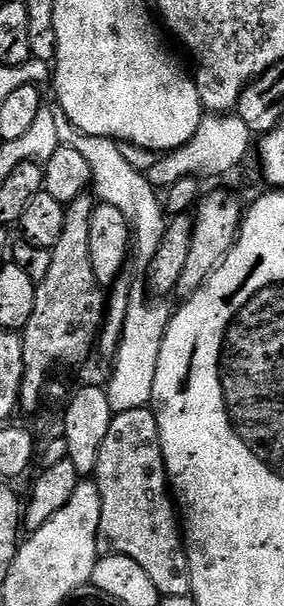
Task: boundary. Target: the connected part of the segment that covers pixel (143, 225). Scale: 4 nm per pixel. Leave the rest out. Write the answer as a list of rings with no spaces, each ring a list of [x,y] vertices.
[[[51,105],[48,110],[48,118],[54,121],[54,134],[59,143],[76,149],[82,153],[84,160],[92,167],[93,183],[92,190],[95,197],[104,203],[112,204],[118,208],[130,221],[132,231],[132,254],[138,257],[139,267],[149,266],[152,256],[156,256],[156,251],[160,248],[160,243],[164,240],[164,232],[167,231],[168,216],[165,212],[165,205],[161,197],[156,196],[147,178],[142,176],[137,168],[126,158],[121,151],[121,145],[113,138],[94,137],[91,134],[84,134],[77,130],[68,120],[68,112],[60,105]]]

